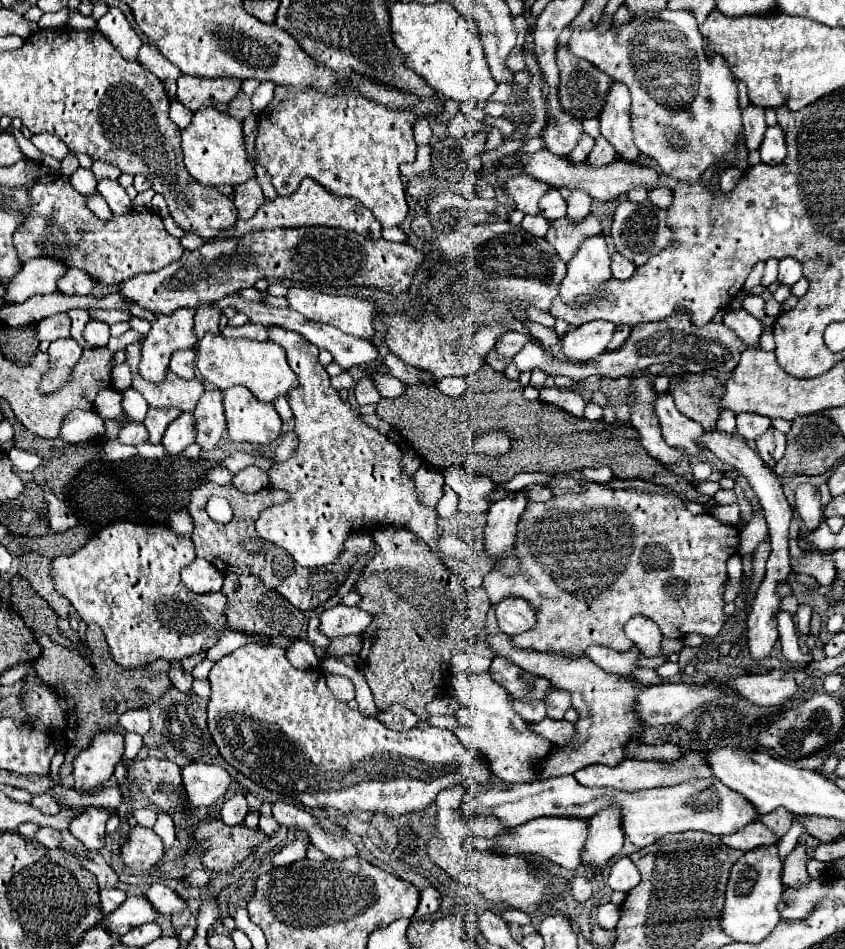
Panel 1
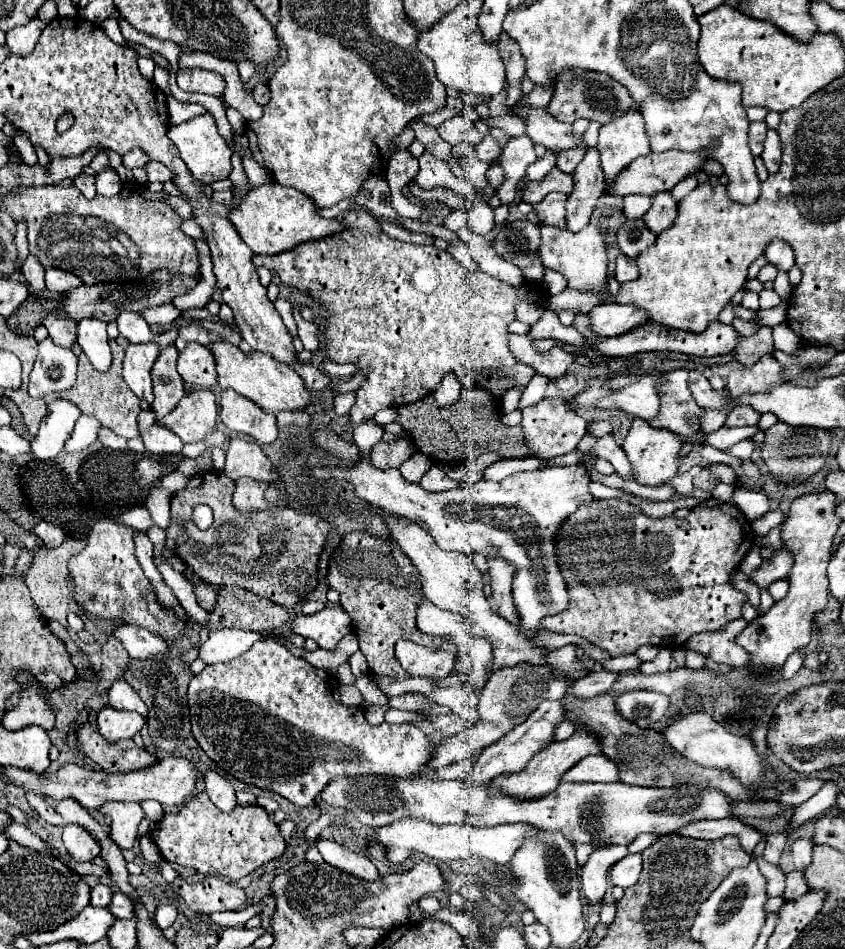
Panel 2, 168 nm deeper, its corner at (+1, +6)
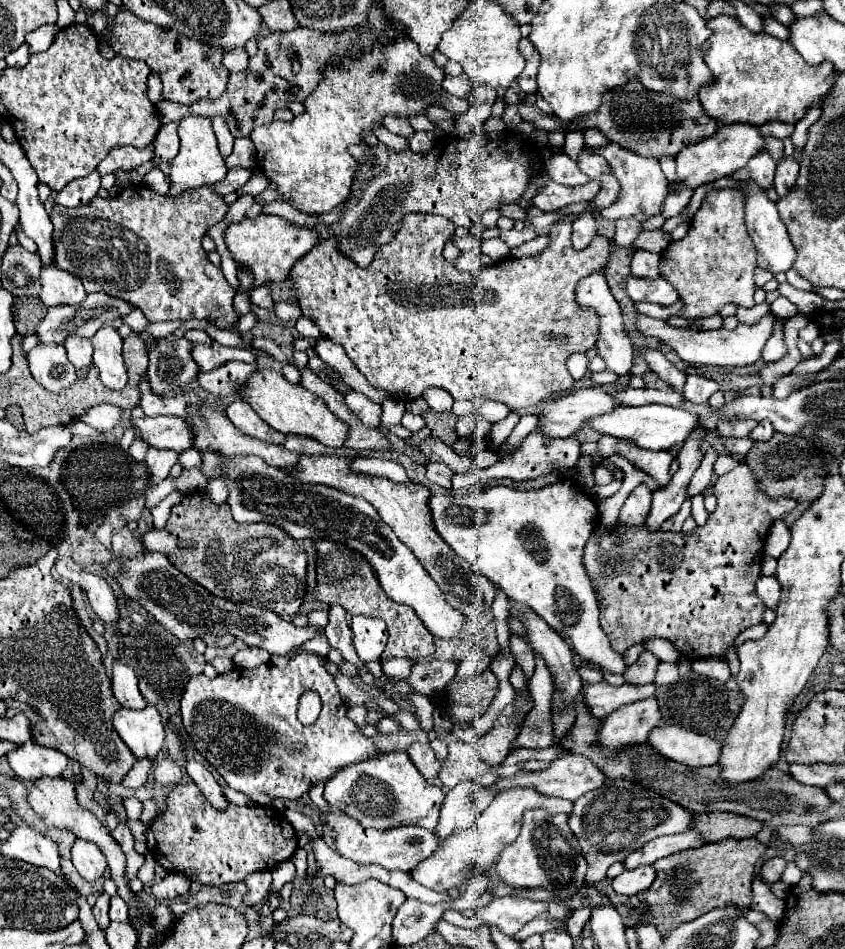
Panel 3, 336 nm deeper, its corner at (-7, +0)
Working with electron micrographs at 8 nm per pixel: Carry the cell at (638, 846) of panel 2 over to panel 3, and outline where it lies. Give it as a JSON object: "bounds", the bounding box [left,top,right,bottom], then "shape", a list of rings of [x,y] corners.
{"bounds":[625,830,703,870],"shape":[[[685,830],[681,834],[673,834],[673,836],[661,836],[661,838],[655,838],[651,842],[647,842],[643,848],[631,852],[627,858],[625,858],[625,870],[635,870],[639,866],[647,866],[647,864],[653,864],[657,862],[659,858],[665,858],[665,856],[671,856],[675,852],[681,852],[681,850],[687,850],[687,848],[697,848],[697,846],[703,846],[703,838],[697,834],[697,830]]]}

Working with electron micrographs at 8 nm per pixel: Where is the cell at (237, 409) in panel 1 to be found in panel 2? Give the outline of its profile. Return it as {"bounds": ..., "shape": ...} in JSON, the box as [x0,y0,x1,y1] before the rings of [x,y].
{"bounds":[221,390,279,444],"shape":[[[233,390],[221,394],[221,422],[235,432],[253,436],[259,444],[271,444],[279,436],[277,420],[273,414],[257,408],[249,398],[239,396]]]}

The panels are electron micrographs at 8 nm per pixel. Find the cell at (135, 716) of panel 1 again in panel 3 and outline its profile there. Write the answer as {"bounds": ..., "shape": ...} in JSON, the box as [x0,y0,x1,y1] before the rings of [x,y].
{"bounds":[111,660,147,708],"shape":[[[115,660],[113,662],[113,672],[111,672],[111,684],[113,684],[113,694],[119,700],[123,708],[145,708],[147,702],[141,696],[137,688],[137,676],[135,672],[125,666],[123,662]]]}

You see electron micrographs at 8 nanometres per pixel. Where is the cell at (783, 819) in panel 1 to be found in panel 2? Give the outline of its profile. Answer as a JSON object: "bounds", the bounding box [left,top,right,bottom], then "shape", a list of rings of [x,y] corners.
{"bounds":[763,832,787,864],"shape":[[[777,832],[777,834],[769,834],[767,836],[767,844],[765,844],[765,852],[763,852],[763,858],[771,864],[779,864],[779,856],[783,852],[787,844],[787,834],[785,832]]]}

